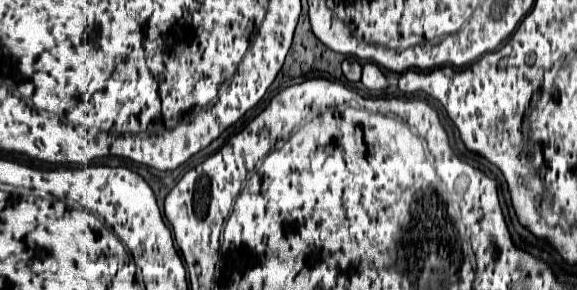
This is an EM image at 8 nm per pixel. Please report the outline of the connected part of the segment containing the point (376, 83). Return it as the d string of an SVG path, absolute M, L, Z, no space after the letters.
M366 62L362 66L362 84L368 88L368 90L384 90L388 86L384 74L380 72L380 68L372 62Z

